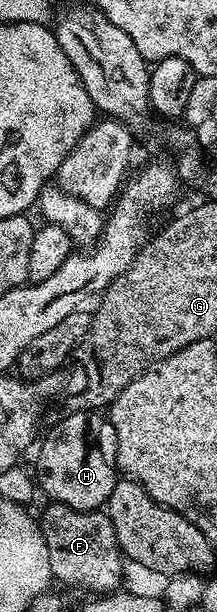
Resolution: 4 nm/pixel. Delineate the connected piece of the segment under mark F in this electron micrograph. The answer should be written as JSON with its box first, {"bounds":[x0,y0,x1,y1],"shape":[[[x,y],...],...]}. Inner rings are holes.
{"bounds":[41,504,125,595],"shape":[[[48,504],[41,516],[41,528],[49,551],[51,576],[63,585],[88,589],[91,595],[110,595],[123,581],[125,558],[113,531],[111,518],[103,511],[70,509],[67,505]]]}

